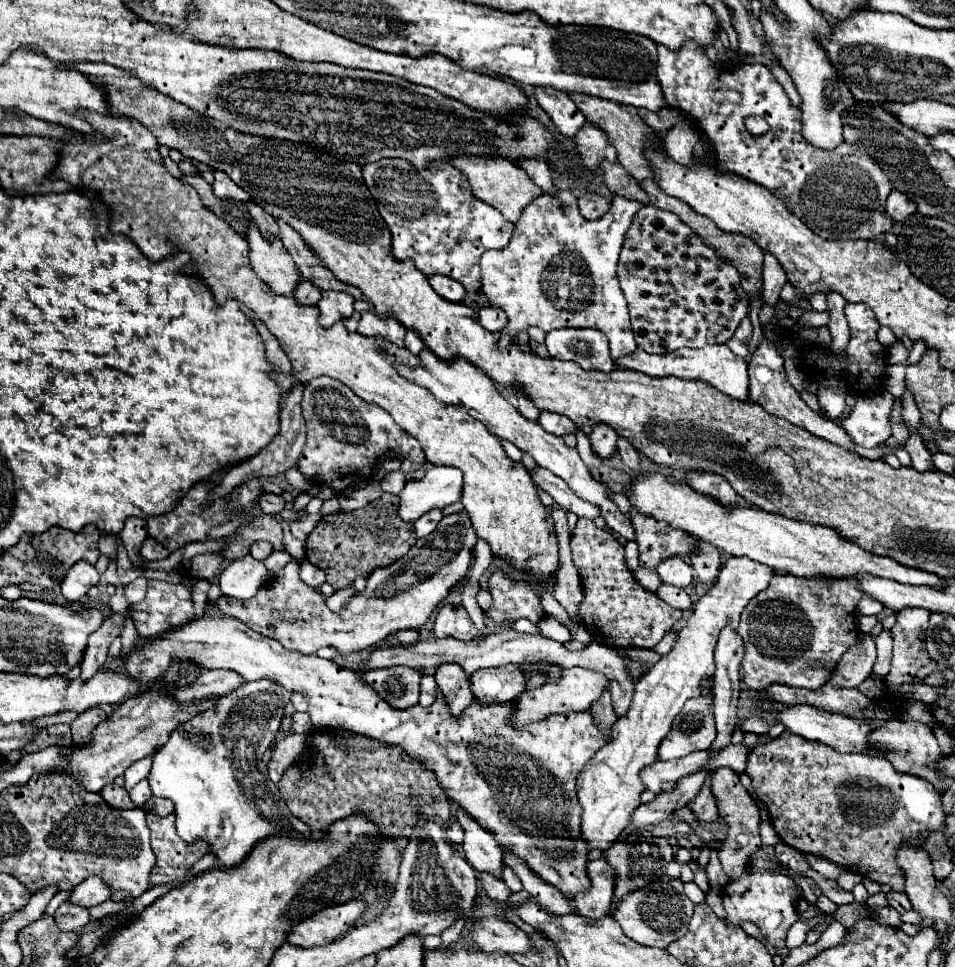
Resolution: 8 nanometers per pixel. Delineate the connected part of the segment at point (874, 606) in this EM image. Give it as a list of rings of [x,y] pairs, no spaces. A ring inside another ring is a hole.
[[[865,595],[865,597],[859,601],[857,611],[859,611],[861,615],[879,615],[879,613],[883,611],[883,605],[881,605],[879,601],[875,601],[873,597]]]

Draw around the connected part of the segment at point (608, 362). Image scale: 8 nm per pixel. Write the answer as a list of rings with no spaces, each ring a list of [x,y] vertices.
[[[555,329],[545,337],[549,355],[561,361],[575,361],[585,371],[613,371],[615,361],[609,355],[605,333],[595,329]]]

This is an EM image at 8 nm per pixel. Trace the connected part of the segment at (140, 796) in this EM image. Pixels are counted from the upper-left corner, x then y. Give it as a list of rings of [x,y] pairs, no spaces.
[[[147,779],[139,781],[139,783],[129,791],[129,795],[131,795],[131,799],[135,801],[135,805],[137,805],[137,807],[141,807],[141,805],[151,797],[151,787],[149,787]]]

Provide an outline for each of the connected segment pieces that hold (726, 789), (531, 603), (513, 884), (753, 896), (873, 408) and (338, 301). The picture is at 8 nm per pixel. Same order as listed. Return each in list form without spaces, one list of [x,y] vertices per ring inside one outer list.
[[[721,767],[713,773],[711,777],[711,791],[717,799],[717,811],[719,817],[727,823],[729,831],[727,831],[727,841],[723,843],[727,849],[733,851],[743,851],[745,855],[755,855],[761,847],[761,839],[759,839],[759,809],[755,807],[753,799],[749,797],[749,793],[743,789],[743,785],[739,783],[739,775],[735,771],[731,771],[729,767]]]
[[[495,571],[489,579],[489,593],[493,595],[493,607],[485,615],[493,621],[525,617],[537,623],[543,617],[537,591],[527,581],[511,581],[503,571]]]
[[[503,867],[503,881],[505,881],[505,885],[513,891],[513,893],[517,893],[517,891],[521,891],[523,889],[523,885],[521,885],[521,881],[519,881],[519,877],[511,871],[511,867]]]
[[[745,871],[743,877],[739,877],[737,881],[729,881],[729,885],[723,889],[723,907],[727,911],[727,921],[731,925],[739,925],[743,921],[755,923],[767,937],[771,947],[785,947],[787,931],[799,919],[795,905],[797,905],[797,885],[793,883],[791,877],[777,871],[765,873]]]
[[[887,389],[865,393],[859,397],[851,415],[843,419],[843,429],[861,447],[877,447],[889,439],[891,425],[889,413],[893,407],[893,395]]]
[[[323,291],[323,297],[321,301],[317,303],[319,307],[319,323],[329,328],[338,321],[343,321],[352,316],[353,303],[355,299],[347,293],[341,293],[341,291]]]

